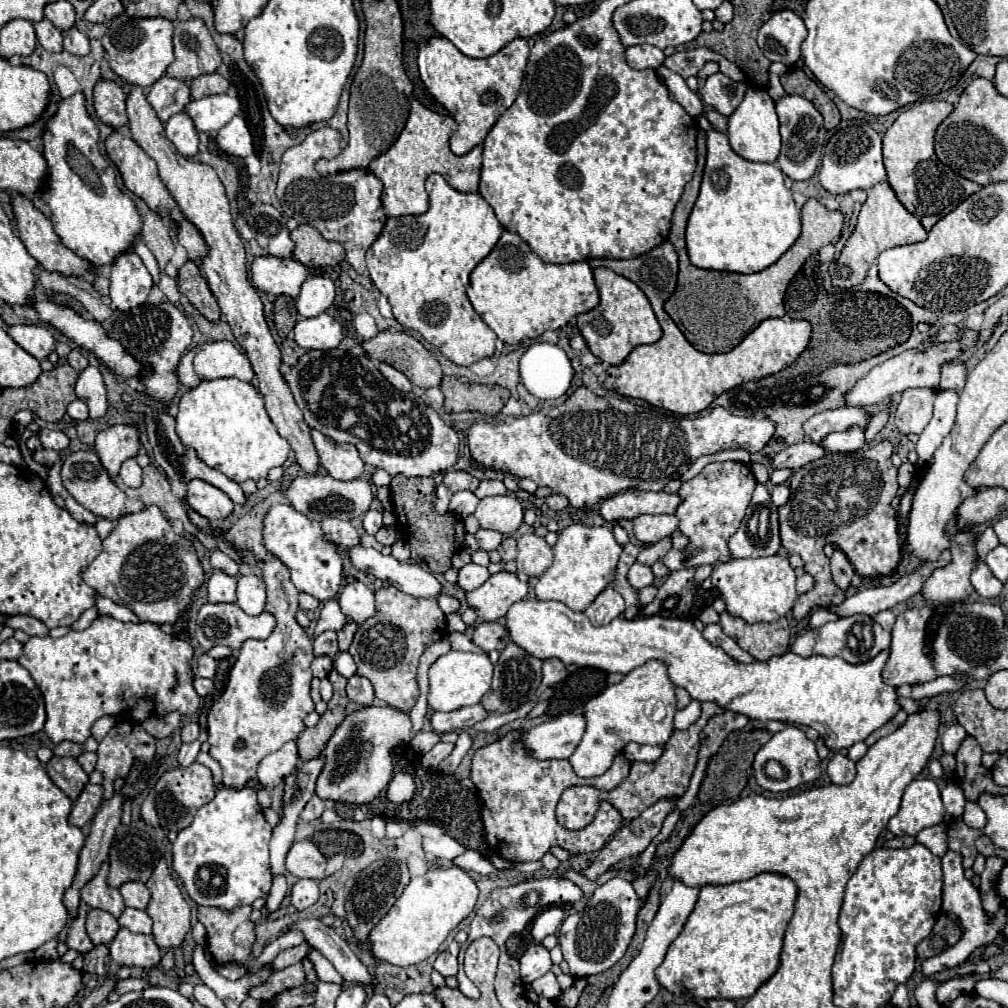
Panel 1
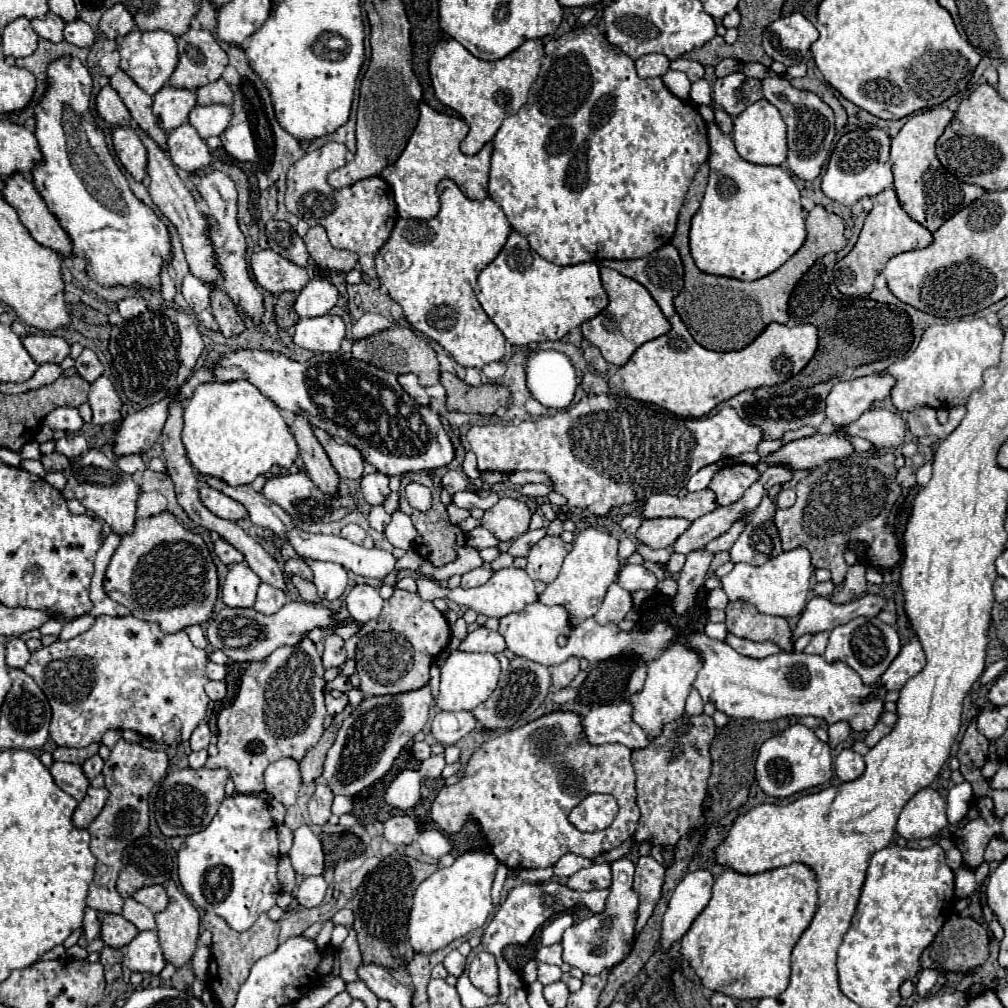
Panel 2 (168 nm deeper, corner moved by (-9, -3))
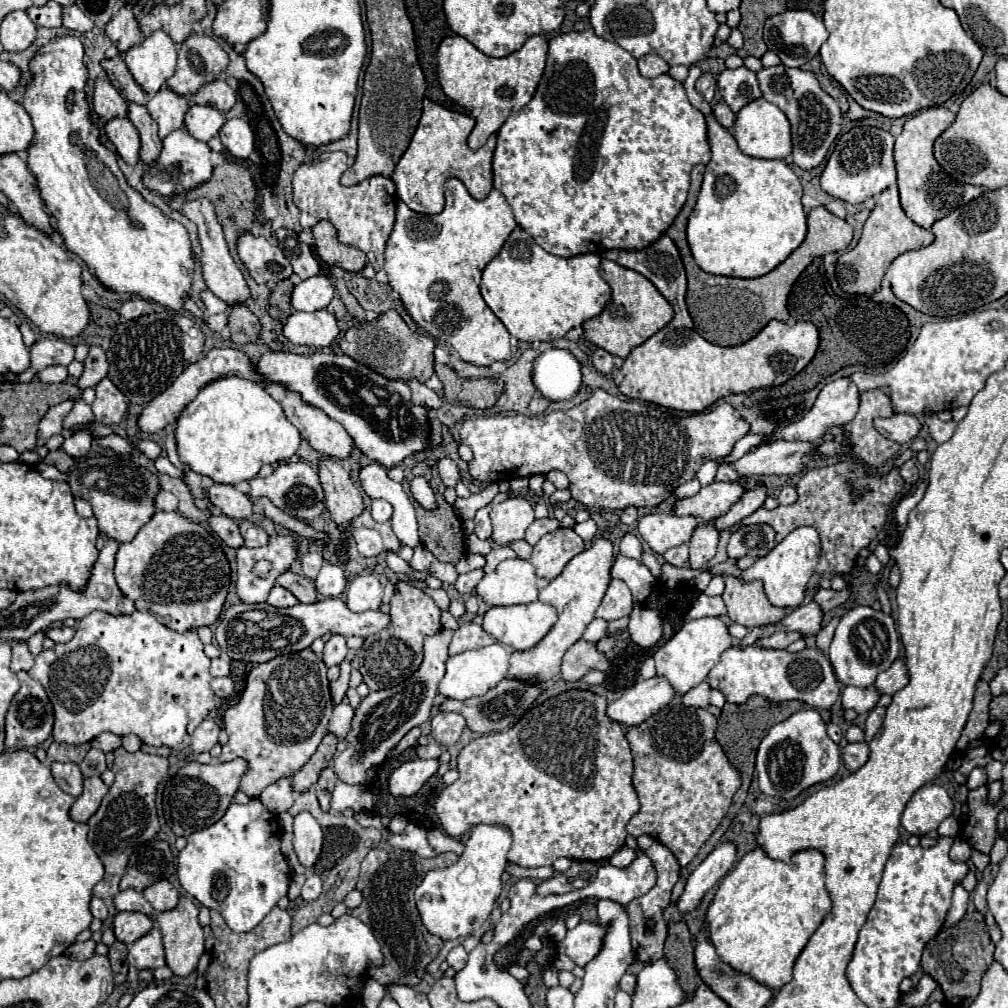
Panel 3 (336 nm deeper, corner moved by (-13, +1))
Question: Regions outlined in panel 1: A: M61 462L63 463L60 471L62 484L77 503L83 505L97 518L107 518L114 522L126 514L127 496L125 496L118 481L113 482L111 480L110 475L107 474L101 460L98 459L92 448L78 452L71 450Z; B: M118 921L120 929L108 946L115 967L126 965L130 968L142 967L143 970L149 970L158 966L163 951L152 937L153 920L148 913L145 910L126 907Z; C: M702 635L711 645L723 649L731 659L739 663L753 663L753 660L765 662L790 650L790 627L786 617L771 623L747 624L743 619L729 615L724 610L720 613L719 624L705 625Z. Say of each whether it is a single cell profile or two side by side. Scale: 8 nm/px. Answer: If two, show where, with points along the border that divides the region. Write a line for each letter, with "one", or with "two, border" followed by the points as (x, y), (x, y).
A: one
B: two, border (120, 927), (124, 926), (133, 932), (151, 935)
C: two, border (717, 624), (735, 641), (754, 659)

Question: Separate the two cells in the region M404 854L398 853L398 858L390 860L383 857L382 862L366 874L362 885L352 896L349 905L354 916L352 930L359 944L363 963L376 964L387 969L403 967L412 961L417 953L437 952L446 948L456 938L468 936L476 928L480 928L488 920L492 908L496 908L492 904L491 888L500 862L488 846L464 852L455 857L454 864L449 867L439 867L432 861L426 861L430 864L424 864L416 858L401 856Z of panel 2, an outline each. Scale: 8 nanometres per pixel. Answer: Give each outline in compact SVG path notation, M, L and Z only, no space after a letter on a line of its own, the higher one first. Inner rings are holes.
M488 846L469 850L455 857L454 864L439 867L418 885L407 924L409 941L415 952L437 952L456 938L468 936L488 920L492 908L496 908L492 904L491 888L498 864L498 858Z
M398 853L398 858L390 860L383 857L382 862L366 874L362 885L352 896L349 905L354 916L352 930L359 944L363 963L397 969L417 956L417 952L412 949L407 930L413 896L418 885L439 870L439 865L432 861L426 861L430 864L424 864L416 858L401 856L404 854Z

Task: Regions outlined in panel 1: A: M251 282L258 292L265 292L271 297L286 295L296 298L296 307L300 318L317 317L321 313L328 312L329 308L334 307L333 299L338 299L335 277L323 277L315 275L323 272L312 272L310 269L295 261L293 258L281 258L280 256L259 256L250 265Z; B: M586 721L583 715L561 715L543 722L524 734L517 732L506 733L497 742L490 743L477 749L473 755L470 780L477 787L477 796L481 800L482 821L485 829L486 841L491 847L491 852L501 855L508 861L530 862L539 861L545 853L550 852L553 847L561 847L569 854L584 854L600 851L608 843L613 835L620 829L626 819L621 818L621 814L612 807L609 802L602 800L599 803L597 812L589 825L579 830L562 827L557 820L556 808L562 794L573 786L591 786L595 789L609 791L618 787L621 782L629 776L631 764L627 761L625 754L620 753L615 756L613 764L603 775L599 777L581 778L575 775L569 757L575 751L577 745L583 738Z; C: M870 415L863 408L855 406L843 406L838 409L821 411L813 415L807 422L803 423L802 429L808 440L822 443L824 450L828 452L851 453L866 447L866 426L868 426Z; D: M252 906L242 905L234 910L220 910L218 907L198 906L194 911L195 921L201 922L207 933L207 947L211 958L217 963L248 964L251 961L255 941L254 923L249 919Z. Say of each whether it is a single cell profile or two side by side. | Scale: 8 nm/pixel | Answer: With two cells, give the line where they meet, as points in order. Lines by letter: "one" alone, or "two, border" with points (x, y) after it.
A: two, border (312, 272), (299, 287), (296, 298)
B: two, border (522, 734), (519, 741), (522, 747), (533, 757), (537, 759), (555, 758), (567, 760)
C: two, border (865, 428), (851, 425), (845, 430), (831, 432), (819, 441)
D: one

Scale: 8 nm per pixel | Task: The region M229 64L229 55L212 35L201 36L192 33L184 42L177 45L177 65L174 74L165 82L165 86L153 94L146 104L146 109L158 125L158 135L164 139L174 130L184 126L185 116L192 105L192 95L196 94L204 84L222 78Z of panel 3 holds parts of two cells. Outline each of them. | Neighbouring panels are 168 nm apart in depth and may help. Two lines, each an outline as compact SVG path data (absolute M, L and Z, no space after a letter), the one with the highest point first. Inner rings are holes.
M192 33L177 45L177 65L165 86L176 94L192 96L204 84L222 78L229 55L212 35Z
M164 86L153 94L146 109L158 125L158 135L164 139L174 130L184 126L185 116L192 105L192 96L176 94Z

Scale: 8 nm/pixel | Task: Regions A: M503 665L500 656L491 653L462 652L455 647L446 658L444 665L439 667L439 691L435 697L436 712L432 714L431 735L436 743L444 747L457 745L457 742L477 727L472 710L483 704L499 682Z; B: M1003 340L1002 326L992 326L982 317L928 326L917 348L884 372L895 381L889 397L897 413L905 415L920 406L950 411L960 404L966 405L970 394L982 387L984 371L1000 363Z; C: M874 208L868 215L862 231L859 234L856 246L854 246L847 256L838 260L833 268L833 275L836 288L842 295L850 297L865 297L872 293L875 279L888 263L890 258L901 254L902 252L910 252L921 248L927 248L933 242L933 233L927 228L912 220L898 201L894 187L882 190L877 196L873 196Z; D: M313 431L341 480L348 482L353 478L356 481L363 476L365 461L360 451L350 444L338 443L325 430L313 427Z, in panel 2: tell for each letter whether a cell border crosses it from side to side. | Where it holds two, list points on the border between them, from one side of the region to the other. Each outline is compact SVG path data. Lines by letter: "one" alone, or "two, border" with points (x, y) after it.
A: two, border (436, 710), (454, 710), (471, 711)
B: one
C: one
D: one

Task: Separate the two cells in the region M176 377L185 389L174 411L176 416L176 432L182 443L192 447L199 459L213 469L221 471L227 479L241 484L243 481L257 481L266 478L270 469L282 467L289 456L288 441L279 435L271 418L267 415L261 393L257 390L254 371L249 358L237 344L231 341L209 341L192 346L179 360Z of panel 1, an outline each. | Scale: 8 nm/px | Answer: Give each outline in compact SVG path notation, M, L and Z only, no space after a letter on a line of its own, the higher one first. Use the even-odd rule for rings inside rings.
M226 340L209 341L190 347L179 360L176 377L185 390L195 389L205 380L235 378L246 382L255 381L254 371L245 352L237 344Z
M235 378L205 380L198 387L185 390L174 411L176 416L176 432L182 443L192 447L197 452L199 459L213 469L221 471L227 479L241 484L243 481L257 481L266 478L270 469L282 467L289 456L290 446L288 441L279 435L271 418L267 415L261 393L255 383L241 381Z

